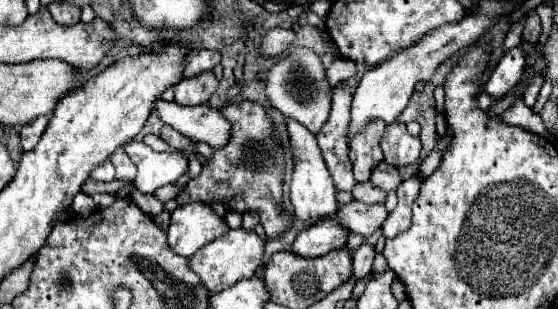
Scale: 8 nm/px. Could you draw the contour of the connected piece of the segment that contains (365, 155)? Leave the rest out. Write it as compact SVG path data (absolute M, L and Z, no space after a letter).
M376 120L374 124L370 124L370 128L366 128L366 132L360 132L350 142L350 160L354 166L356 182L368 180L370 168L374 168L374 164L382 160L380 140L384 134L384 126L386 124L382 124L382 120Z

